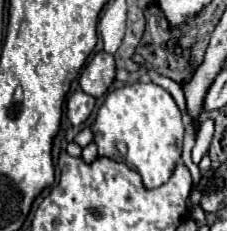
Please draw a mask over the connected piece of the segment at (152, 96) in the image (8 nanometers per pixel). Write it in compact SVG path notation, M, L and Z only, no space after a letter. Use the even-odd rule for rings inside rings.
M133 82L109 92L91 130L98 155L125 162L129 168L141 174L147 190L165 184L171 178L177 160L181 158L185 134L181 110L171 94L153 82Z

